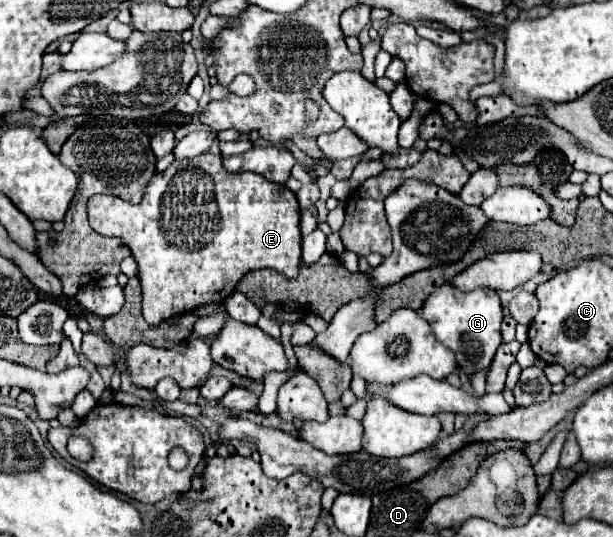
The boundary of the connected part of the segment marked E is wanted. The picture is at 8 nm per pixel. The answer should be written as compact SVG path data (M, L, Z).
M201 154L187 160L175 160L165 172L157 172L151 178L143 200L137 206L131 206L119 196L91 196L87 202L87 214L95 232L119 236L131 248L143 288L143 316L149 324L159 324L201 304L225 302L235 292L239 278L251 270L271 268L281 272L285 278L295 278L299 272L301 214L295 194L287 186L267 182L255 172L225 172L221 156Z

